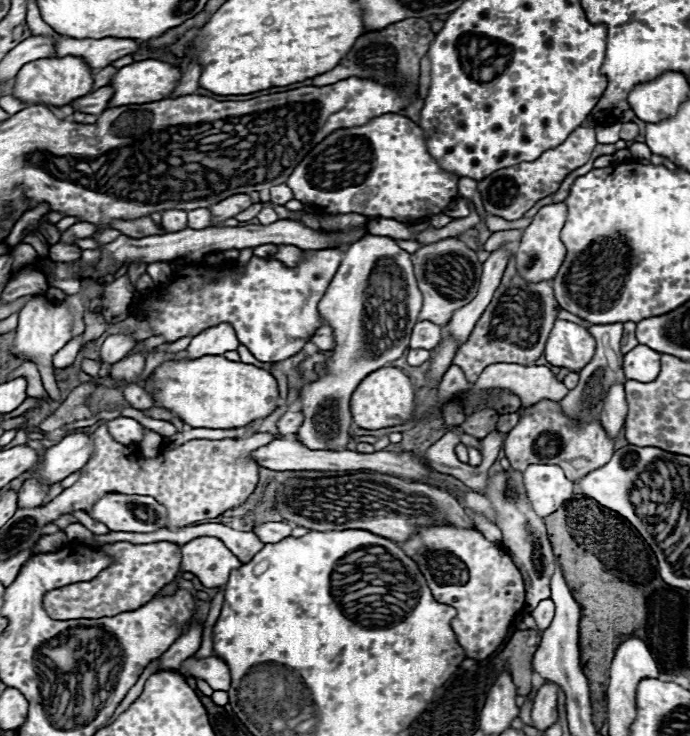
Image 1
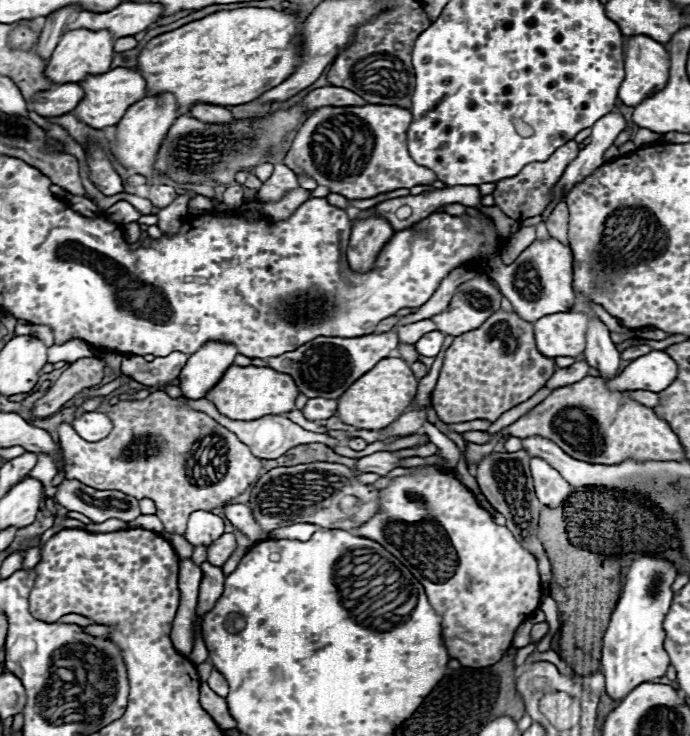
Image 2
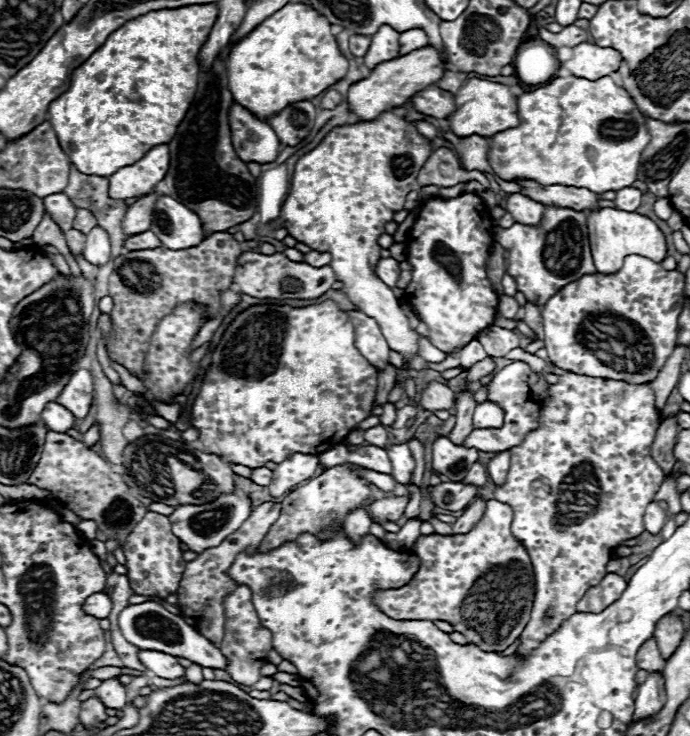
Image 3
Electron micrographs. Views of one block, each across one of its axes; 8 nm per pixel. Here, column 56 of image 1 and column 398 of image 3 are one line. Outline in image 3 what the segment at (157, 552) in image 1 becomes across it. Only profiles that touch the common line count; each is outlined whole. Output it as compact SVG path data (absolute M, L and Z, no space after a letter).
M498 500L486 502L486 512L468 534L422 534L414 542L414 554L420 558L416 578L396 590L380 590L372 596L374 604L396 620L444 620L464 634L468 644L476 644L484 652L502 652L520 638L528 624L534 602L534 572L524 546L512 536L512 508Z

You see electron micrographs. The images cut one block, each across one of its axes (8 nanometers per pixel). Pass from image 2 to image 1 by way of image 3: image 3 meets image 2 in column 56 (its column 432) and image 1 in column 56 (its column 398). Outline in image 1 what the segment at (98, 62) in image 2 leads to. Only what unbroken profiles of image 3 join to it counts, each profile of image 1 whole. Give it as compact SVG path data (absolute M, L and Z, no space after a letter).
M56 56L56 58L42 58L42 60L28 62L14 78L14 96L34 104L64 106L64 104L70 104L74 98L88 94L92 88L94 88L92 68L84 58L78 58L78 56L62 56L62 58Z

